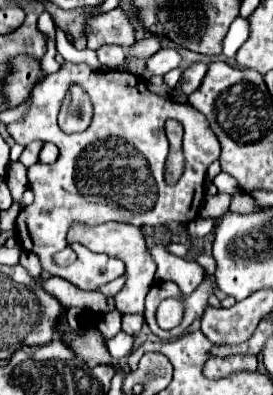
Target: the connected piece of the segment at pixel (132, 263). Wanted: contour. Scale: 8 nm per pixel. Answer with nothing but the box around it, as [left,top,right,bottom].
[70,223,156,313]

